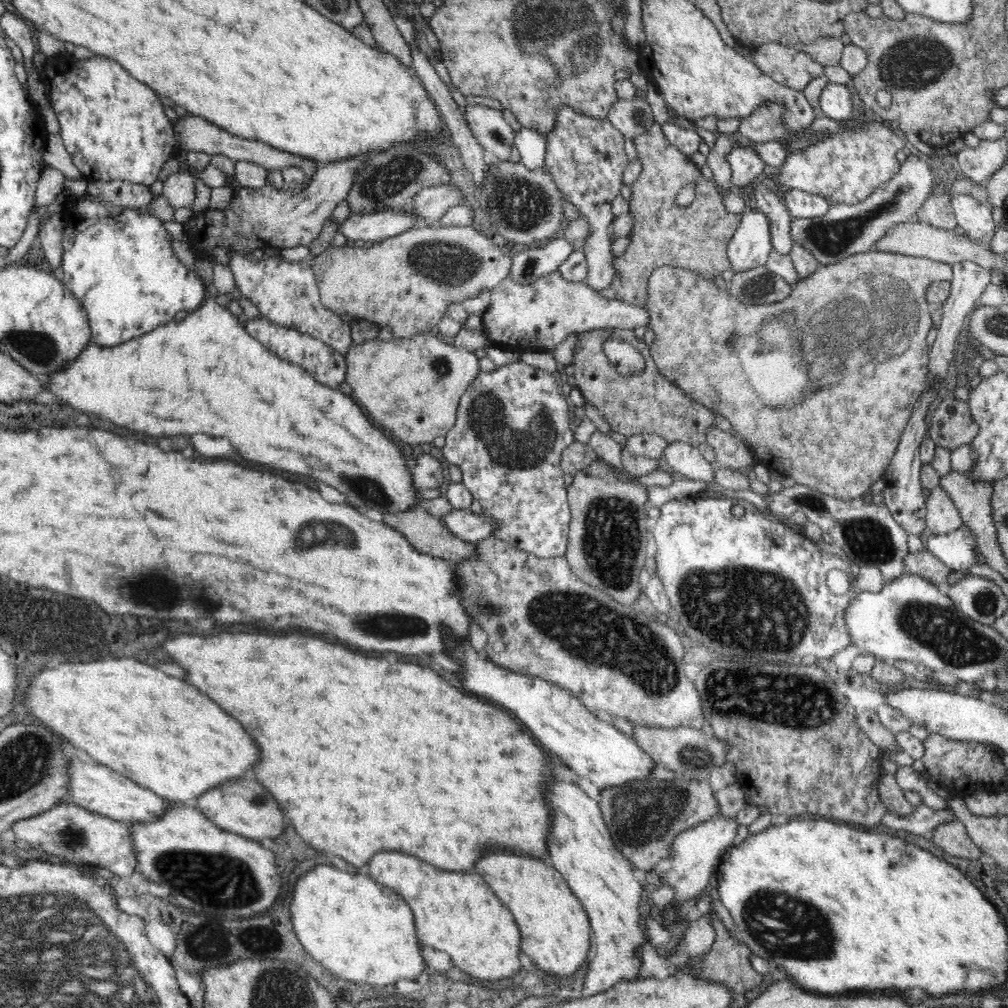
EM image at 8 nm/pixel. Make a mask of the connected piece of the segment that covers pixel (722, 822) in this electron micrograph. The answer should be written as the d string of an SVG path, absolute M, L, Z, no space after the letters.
M716 815L674 837L671 844L671 860L659 873L662 880L674 892L666 912L673 913L674 905L672 904L680 905L684 900L697 899L705 894L710 887L710 876L714 868L720 862L724 850L732 845L736 832L738 832L736 817L728 819L724 815Z

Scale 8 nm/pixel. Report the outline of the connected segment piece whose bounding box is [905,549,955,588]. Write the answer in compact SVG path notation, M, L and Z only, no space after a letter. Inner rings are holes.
M926 549L918 554L908 554L905 559L907 572L928 580L938 588L945 587L955 575L951 569Z

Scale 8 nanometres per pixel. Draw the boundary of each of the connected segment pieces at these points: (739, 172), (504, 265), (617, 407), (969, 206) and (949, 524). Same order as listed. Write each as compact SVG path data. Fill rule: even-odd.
M740 145L735 147L730 154L726 154L726 159L730 163L731 182L737 187L745 187L754 178L763 178L764 163L758 153L748 147L748 145Z
M419 225L371 247L370 243L362 248L330 245L310 260L320 302L326 309L340 316L351 314L353 319L374 323L379 329L390 327L394 337L404 338L437 328L452 302L461 303L480 291L491 291L510 274L510 258L510 254L492 241L487 230L476 231L471 226Z
M632 329L583 332L578 336L572 363L575 368L573 376L577 388L586 402L596 406L614 431L631 436L638 431L650 429L668 443L684 441L695 446L707 440L707 430L715 423L715 413L688 397L680 387L672 385L656 369L656 363L650 355L650 347L643 339L636 337ZM612 334L631 343L642 354L645 360L645 369L642 372L635 375L622 375L610 364L608 357L604 355L604 342Z
M966 195L953 196L951 205L957 225L963 228L966 236L986 247L995 235L994 230L996 230L991 208L972 196Z
M932 486L925 503L928 534L946 535L962 528L964 517L942 487Z

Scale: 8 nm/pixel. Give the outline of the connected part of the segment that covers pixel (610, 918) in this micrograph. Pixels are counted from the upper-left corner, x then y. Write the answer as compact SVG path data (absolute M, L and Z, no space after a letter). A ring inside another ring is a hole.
M554 779L545 792L545 800L551 810L551 828L547 834L547 853L552 866L564 877L570 890L579 898L587 912L593 933L591 934L592 954L584 978L582 996L589 997L612 988L621 980L632 980L641 977L640 961L634 957L636 948L641 948L646 934L640 927L640 920L646 918L640 913L642 902L642 885L632 875L634 868L631 862L614 846L610 831L600 811L599 803L594 801L578 785L564 780Z

